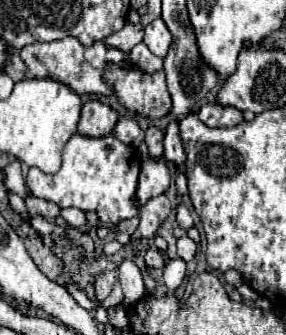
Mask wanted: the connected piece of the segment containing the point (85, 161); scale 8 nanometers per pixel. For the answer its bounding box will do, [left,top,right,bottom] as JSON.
[25,132,141,226]

